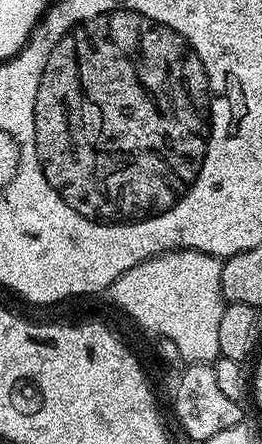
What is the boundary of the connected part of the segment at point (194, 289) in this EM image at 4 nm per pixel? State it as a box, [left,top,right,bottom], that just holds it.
[108,251,226,364]

